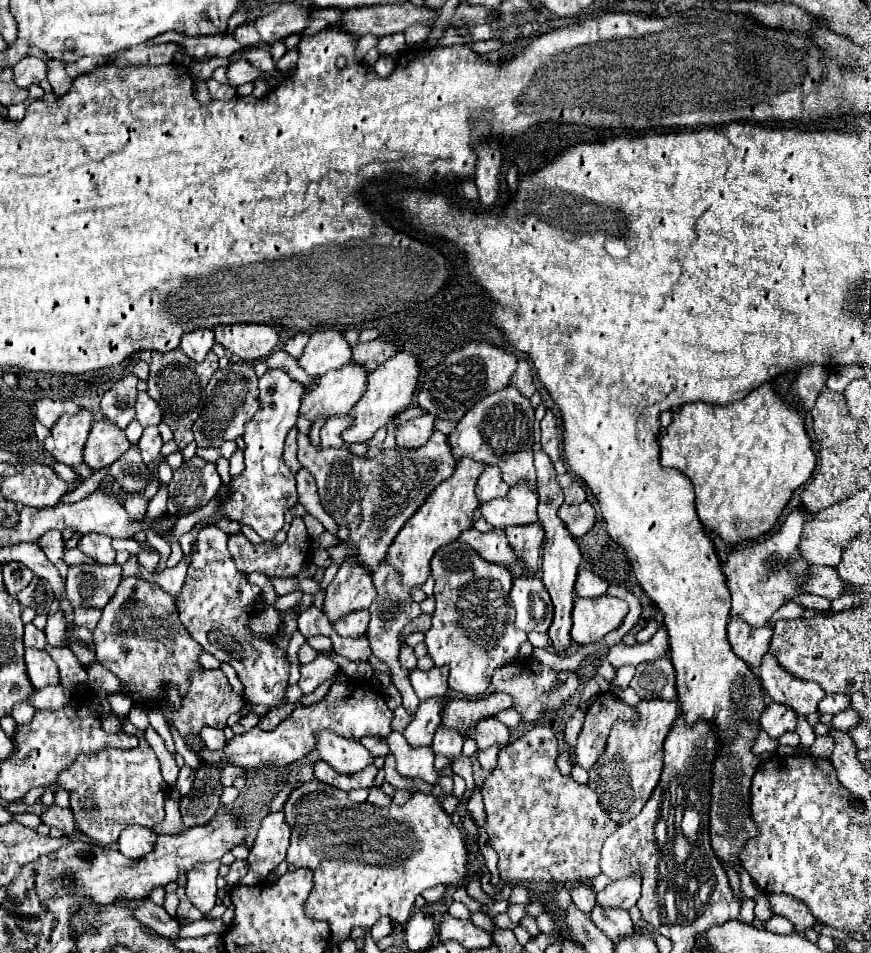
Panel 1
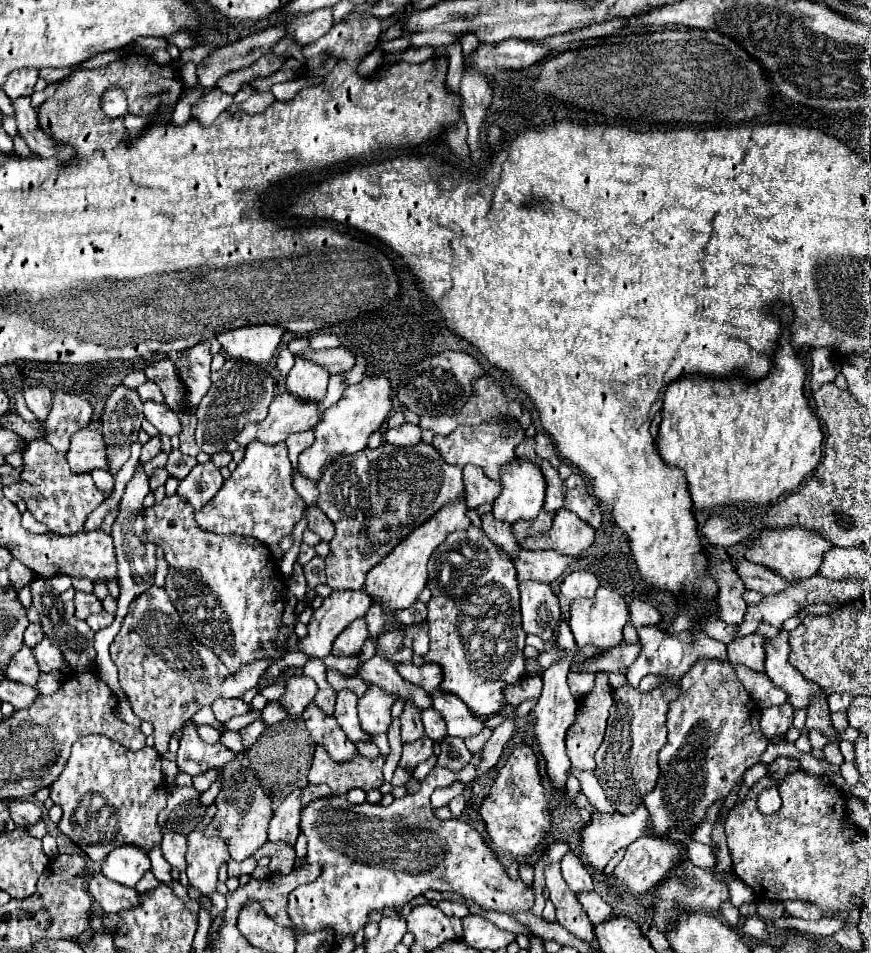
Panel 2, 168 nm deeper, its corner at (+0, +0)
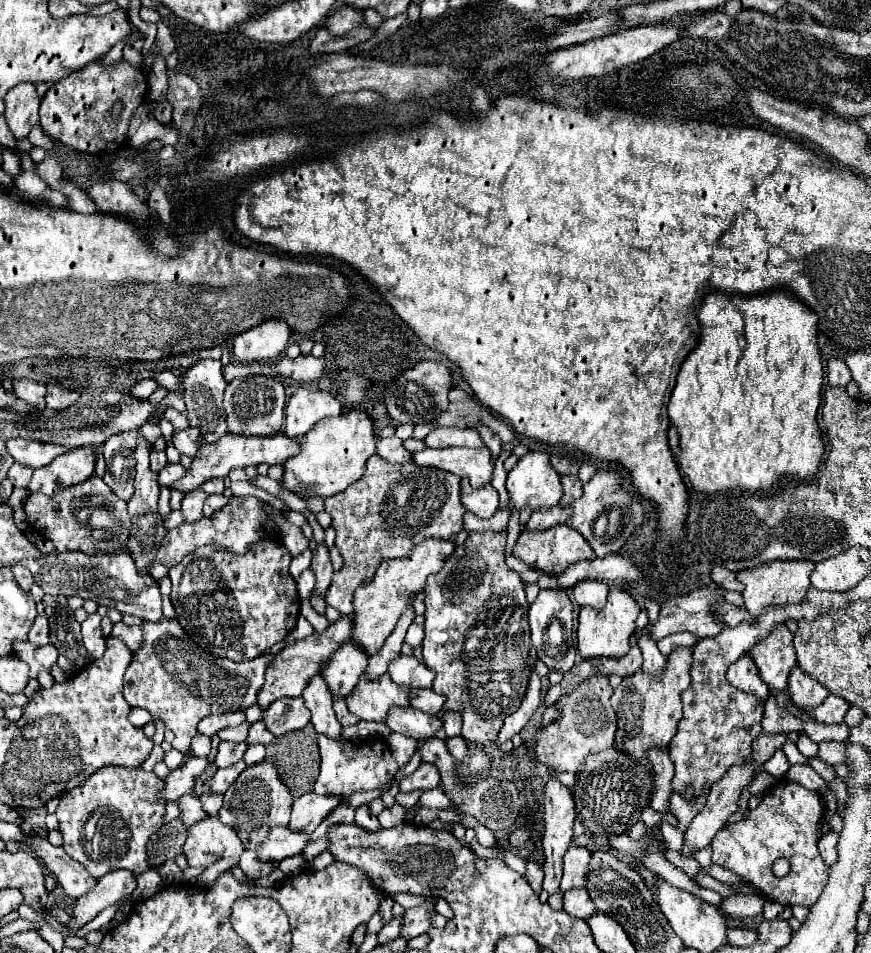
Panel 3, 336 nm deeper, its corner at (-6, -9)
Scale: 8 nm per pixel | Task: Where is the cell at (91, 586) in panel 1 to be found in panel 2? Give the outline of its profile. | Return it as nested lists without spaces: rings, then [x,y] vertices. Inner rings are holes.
[[[77,591],[77,595],[75,595],[73,601],[75,601],[75,617],[79,617],[79,619],[87,619],[89,615],[103,611],[101,603],[97,601],[97,597],[93,593],[81,593],[81,591]]]

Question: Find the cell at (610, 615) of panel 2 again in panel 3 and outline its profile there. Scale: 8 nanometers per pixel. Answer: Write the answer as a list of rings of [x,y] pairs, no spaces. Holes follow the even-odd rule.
[[[613,586],[609,590],[609,598],[603,610],[593,608],[581,608],[579,612],[579,628],[577,628],[577,648],[583,658],[597,658],[597,656],[609,656],[619,658],[627,654],[629,650],[629,636],[635,630],[635,618],[639,614],[637,602],[619,586]]]

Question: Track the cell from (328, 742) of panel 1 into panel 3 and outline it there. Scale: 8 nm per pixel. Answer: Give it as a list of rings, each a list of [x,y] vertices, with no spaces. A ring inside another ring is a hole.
[[[315,676],[303,690],[305,706],[311,710],[311,724],[315,726],[317,734],[325,734],[335,740],[343,740],[343,728],[333,712],[331,692],[327,690],[327,684],[323,678]]]

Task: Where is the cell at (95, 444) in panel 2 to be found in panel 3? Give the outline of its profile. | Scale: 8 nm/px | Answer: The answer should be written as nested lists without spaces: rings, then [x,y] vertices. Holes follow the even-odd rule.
[[[77,448],[33,472],[29,490],[55,496],[59,490],[85,482],[95,472],[95,448]]]

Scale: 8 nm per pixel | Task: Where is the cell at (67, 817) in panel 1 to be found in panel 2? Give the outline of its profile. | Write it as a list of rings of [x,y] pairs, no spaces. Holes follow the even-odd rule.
[[[11,801],[7,805],[7,809],[11,813],[11,819],[19,827],[33,825],[33,823],[37,823],[41,819],[41,809],[35,803],[31,803],[31,801]]]

